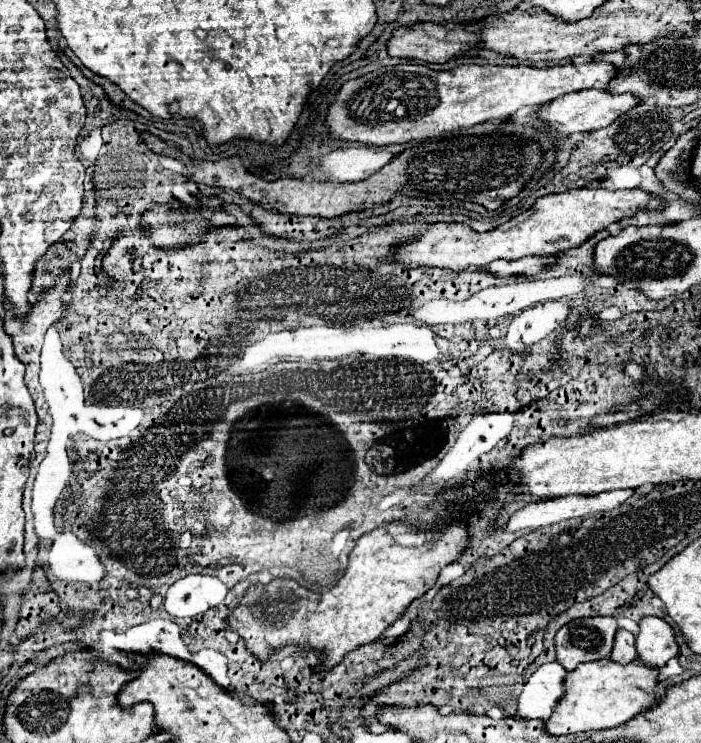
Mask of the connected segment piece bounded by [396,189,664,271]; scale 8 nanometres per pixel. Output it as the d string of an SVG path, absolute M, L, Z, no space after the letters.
M570 189L566 193L546 195L536 201L530 211L524 211L510 219L508 223L496 227L488 233L476 233L466 225L458 223L436 223L426 229L422 237L412 243L396 247L396 259L406 267L444 267L452 271L464 271L468 267L480 269L494 259L516 261L528 255L556 255L566 249L580 247L598 231L606 229L620 219L632 217L634 211L662 211L664 201L654 193L642 189L630 191L610 191L610 189Z

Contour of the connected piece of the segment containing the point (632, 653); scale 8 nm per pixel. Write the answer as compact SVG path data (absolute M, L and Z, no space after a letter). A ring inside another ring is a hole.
M618 629L610 659L616 661L616 663L622 663L622 665L632 663L634 659L638 659L638 655L636 655L636 645L634 645L634 635L632 635L632 633L628 633L628 631L624 631L624 629Z

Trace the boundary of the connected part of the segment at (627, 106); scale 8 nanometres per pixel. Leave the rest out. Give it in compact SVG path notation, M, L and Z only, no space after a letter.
M584 89L584 91L576 91L576 93L568 93L562 95L546 105L542 105L542 109L538 111L538 117L542 121L548 123L548 127L556 133L562 135L572 135L572 133L582 133L582 131L596 131L602 129L606 125L610 125L614 119L618 119L622 113L630 111L632 107L640 105L642 101L636 99L632 93L622 93L622 95L614 95L610 91L600 91L600 89Z

